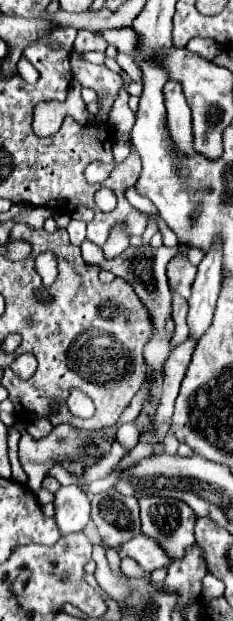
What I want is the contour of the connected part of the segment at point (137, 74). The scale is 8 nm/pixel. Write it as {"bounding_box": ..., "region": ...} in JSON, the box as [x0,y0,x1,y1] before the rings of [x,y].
{"bounding_box":[115,53,143,83],"region":[[[119,53],[115,61],[121,65],[121,69],[123,69],[123,71],[125,71],[129,77],[135,77],[135,81],[137,81],[137,83],[143,83],[143,75],[141,75],[141,69],[135,65],[135,61],[133,61],[131,57],[127,57],[127,55]]]}

